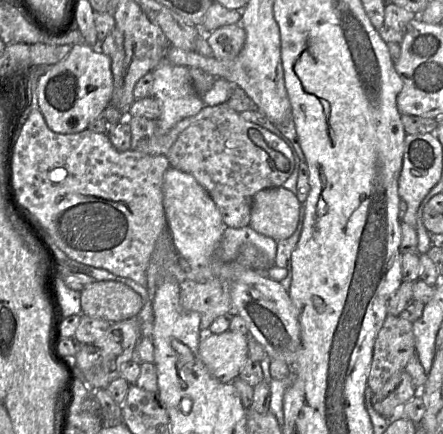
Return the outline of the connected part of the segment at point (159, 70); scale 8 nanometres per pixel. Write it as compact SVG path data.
M165 57L153 69L154 84L153 96L157 98L162 107L162 112L157 119L159 135L168 132L180 120L196 115L205 106L205 103L192 81L189 67L171 64Z

